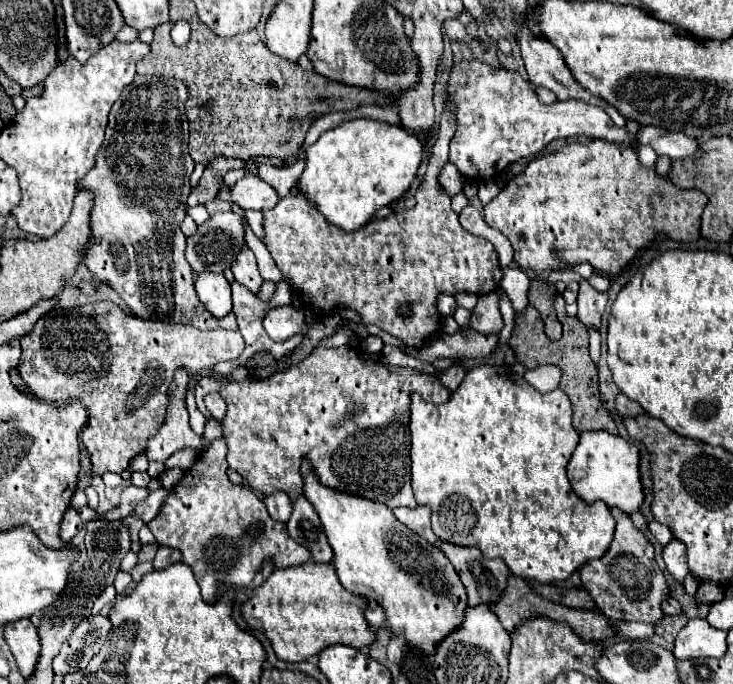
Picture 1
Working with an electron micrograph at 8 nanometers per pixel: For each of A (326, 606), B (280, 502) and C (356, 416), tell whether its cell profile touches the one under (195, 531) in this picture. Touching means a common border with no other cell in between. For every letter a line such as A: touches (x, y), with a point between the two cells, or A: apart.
A: touches (292, 565)
B: touches (269, 513)
C: touches (226, 452)

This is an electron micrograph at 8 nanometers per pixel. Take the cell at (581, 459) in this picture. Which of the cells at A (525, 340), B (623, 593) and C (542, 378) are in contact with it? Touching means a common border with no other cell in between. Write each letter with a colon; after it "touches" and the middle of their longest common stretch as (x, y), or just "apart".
A: touches (599, 430)
B: touches (620, 510)
C: apart

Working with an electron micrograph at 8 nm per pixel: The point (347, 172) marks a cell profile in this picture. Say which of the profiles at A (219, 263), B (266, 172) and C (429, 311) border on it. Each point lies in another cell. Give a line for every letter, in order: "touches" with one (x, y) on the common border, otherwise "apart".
A: apart
B: touches (301, 173)
C: touches (337, 225)

